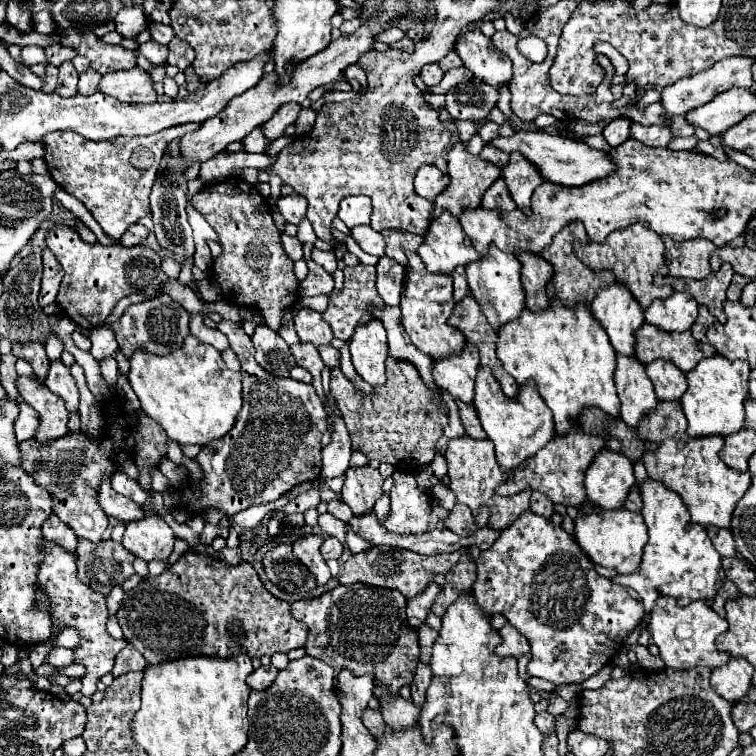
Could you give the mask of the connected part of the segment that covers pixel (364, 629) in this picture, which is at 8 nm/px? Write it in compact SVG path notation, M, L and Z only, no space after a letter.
M364 583L354 585L340 585L332 591L322 593L320 597L312 599L300 599L290 605L290 613L294 619L306 623L308 627L308 639L304 643L304 649L308 655L326 661L334 667L336 673L340 669L352 669L354 673L372 673L376 677L376 683L388 685L392 693L398 693L402 685L410 685L414 679L414 671L420 657L418 647L418 633L412 629L406 621L406 597L398 593L396 589L384 589L384 587L372 587Z

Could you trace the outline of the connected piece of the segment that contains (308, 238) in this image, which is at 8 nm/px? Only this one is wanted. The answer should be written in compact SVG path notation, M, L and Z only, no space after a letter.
M302 221L302 223L304 225L298 227L298 241L300 243L314 243L316 241L316 233L314 233L310 221Z

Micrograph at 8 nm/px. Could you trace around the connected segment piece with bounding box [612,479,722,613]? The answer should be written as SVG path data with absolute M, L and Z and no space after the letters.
M646 479L640 485L642 495L642 517L648 525L648 543L644 547L642 563L636 575L618 575L612 581L624 587L632 587L644 601L646 613L652 611L652 605L658 597L670 595L678 597L680 603L690 603L696 599L710 601L718 591L718 579L722 581L722 563L720 555L710 543L706 529L698 523L688 523L690 513L678 493L672 493L660 481Z

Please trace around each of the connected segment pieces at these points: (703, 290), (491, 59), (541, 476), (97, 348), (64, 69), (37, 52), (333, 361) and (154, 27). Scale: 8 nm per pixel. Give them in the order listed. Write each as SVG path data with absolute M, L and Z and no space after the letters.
M724 263L720 267L720 271L716 273L710 273L708 277L704 279L674 279L674 277L664 277L664 279L656 279L658 283L670 283L676 291L684 291L690 293L700 305L706 305L714 317L724 323L726 321L726 315L724 315L724 309L722 309L722 303L726 301L726 289L730 285L730 279L732 279L734 271L728 263Z
M478 27L466 31L458 43L456 53L462 63L474 73L474 77L482 79L496 89L512 79L512 61L502 51L492 45L492 39L486 37Z
M580 427L570 429L564 437L554 435L548 445L544 445L536 455L528 457L528 461L522 461L514 473L496 489L498 495L516 495L524 487L532 487L536 491L542 491L546 497L550 497L554 503L580 507L586 503L586 489L584 489L584 471L592 463L594 455L604 447L604 437L598 435L586 435Z
M96 327L96 329L92 329L90 341L92 341L92 351L90 351L90 353L92 353L92 357L94 357L96 361L102 361L104 357L114 355L116 349L118 349L114 331L112 331L112 329L106 329L106 327Z
M64 61L60 65L60 77L58 77L56 93L62 95L62 97L72 97L78 91L76 85L78 85L78 73L76 73L72 61Z
M22 47L22 63L24 65L34 65L34 63L44 63L46 61L46 55L44 55L44 49L40 47Z
M320 345L318 351L320 351L322 361L324 361L326 367L332 369L332 367L338 367L338 365L340 365L340 351L334 349L332 345Z
M148 19L148 31L150 31L150 35L152 35L152 39L156 43L164 43L164 45L168 45L172 41L172 37L174 37L174 31L172 31L170 25L156 23L150 21L150 19Z

